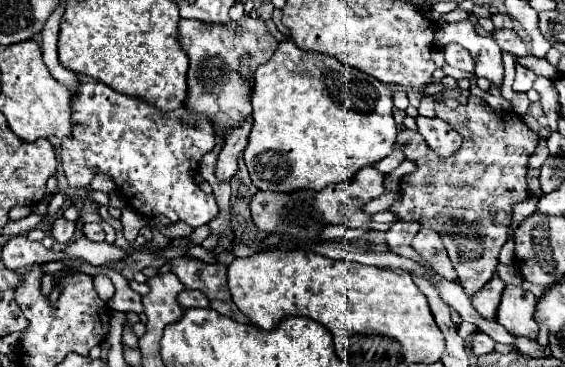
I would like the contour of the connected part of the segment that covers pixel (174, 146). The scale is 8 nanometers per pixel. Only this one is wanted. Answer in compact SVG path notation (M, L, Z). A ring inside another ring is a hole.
M87 75L77 79L79 87L71 97L73 135L61 145L69 187L83 189L95 175L109 175L125 205L143 217L163 215L171 223L183 221L193 229L213 221L219 215L217 201L195 183L201 157L215 147L213 123L193 115L185 105L165 113L145 99L123 95Z

